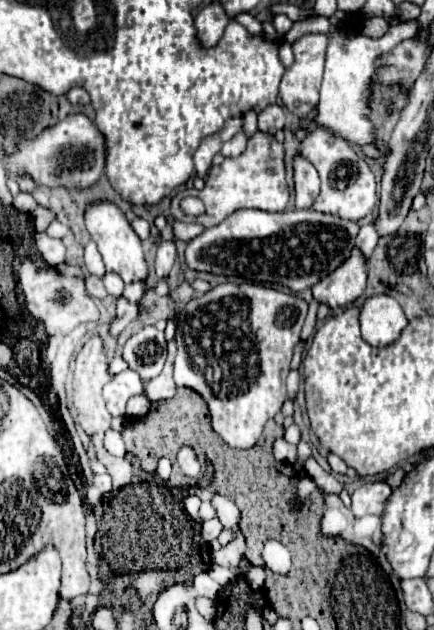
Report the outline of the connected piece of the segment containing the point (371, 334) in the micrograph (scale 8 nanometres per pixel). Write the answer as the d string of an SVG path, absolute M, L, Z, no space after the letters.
M378 294L364 300L360 310L362 338L370 346L388 346L408 324L400 304L390 294Z

